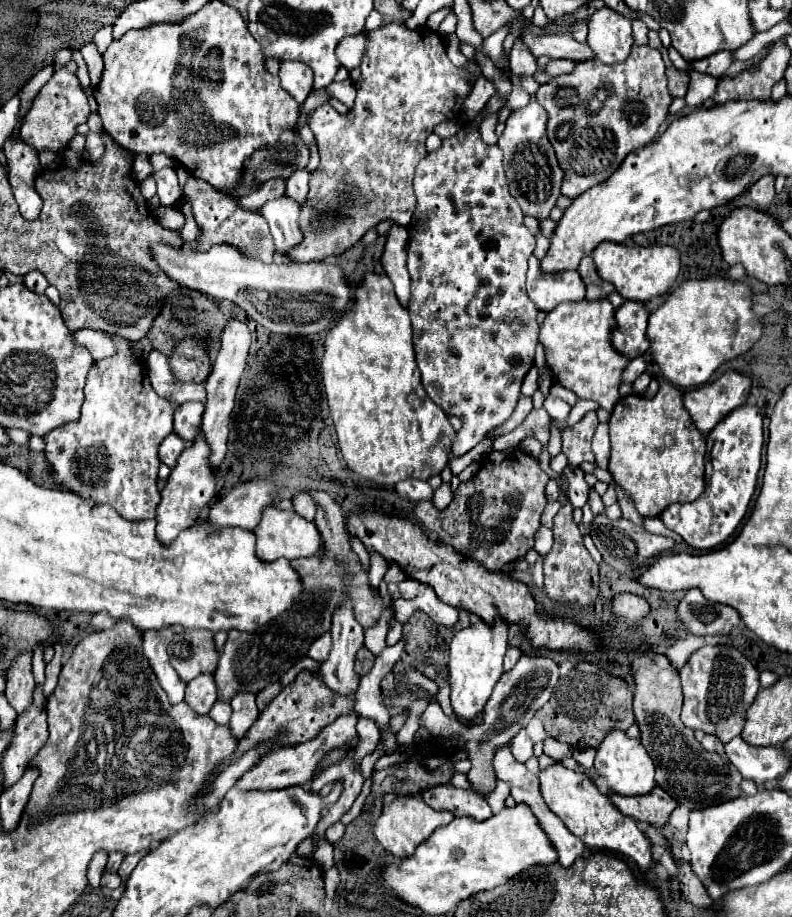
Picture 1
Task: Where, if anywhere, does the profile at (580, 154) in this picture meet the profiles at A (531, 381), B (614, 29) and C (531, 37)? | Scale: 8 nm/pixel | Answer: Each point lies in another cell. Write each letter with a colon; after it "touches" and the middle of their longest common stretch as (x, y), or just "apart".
A: apart
B: touches (616, 62)
C: touches (585, 60)

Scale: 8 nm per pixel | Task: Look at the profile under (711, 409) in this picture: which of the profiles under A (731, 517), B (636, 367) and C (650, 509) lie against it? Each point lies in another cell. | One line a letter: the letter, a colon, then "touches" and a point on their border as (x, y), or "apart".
A: touches (723, 418)
B: apart
C: touches (690, 416)

